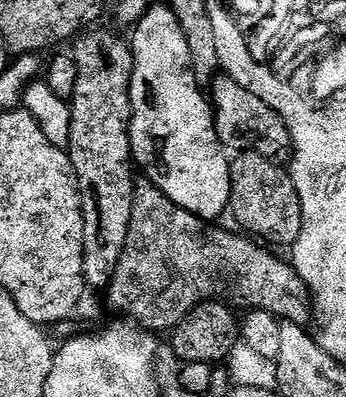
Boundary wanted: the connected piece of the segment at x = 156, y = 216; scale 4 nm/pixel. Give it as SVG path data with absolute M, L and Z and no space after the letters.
M140 177L133 192L133 212L125 248L117 259L117 268L113 272L111 283L105 287L108 304L113 309L120 310L124 319L150 332L170 332L185 315L193 312L193 308L197 308L202 302L214 301L224 304L240 302L247 310L269 312L280 323L310 327L313 322L311 289L307 287L305 280L301 280L294 266L284 259L283 263L270 254L273 252L258 241L242 233L239 235L231 230L218 230L215 226L218 225L208 224L193 212L173 204L173 200L169 200L169 196L161 192L161 188L154 186L150 178Z

